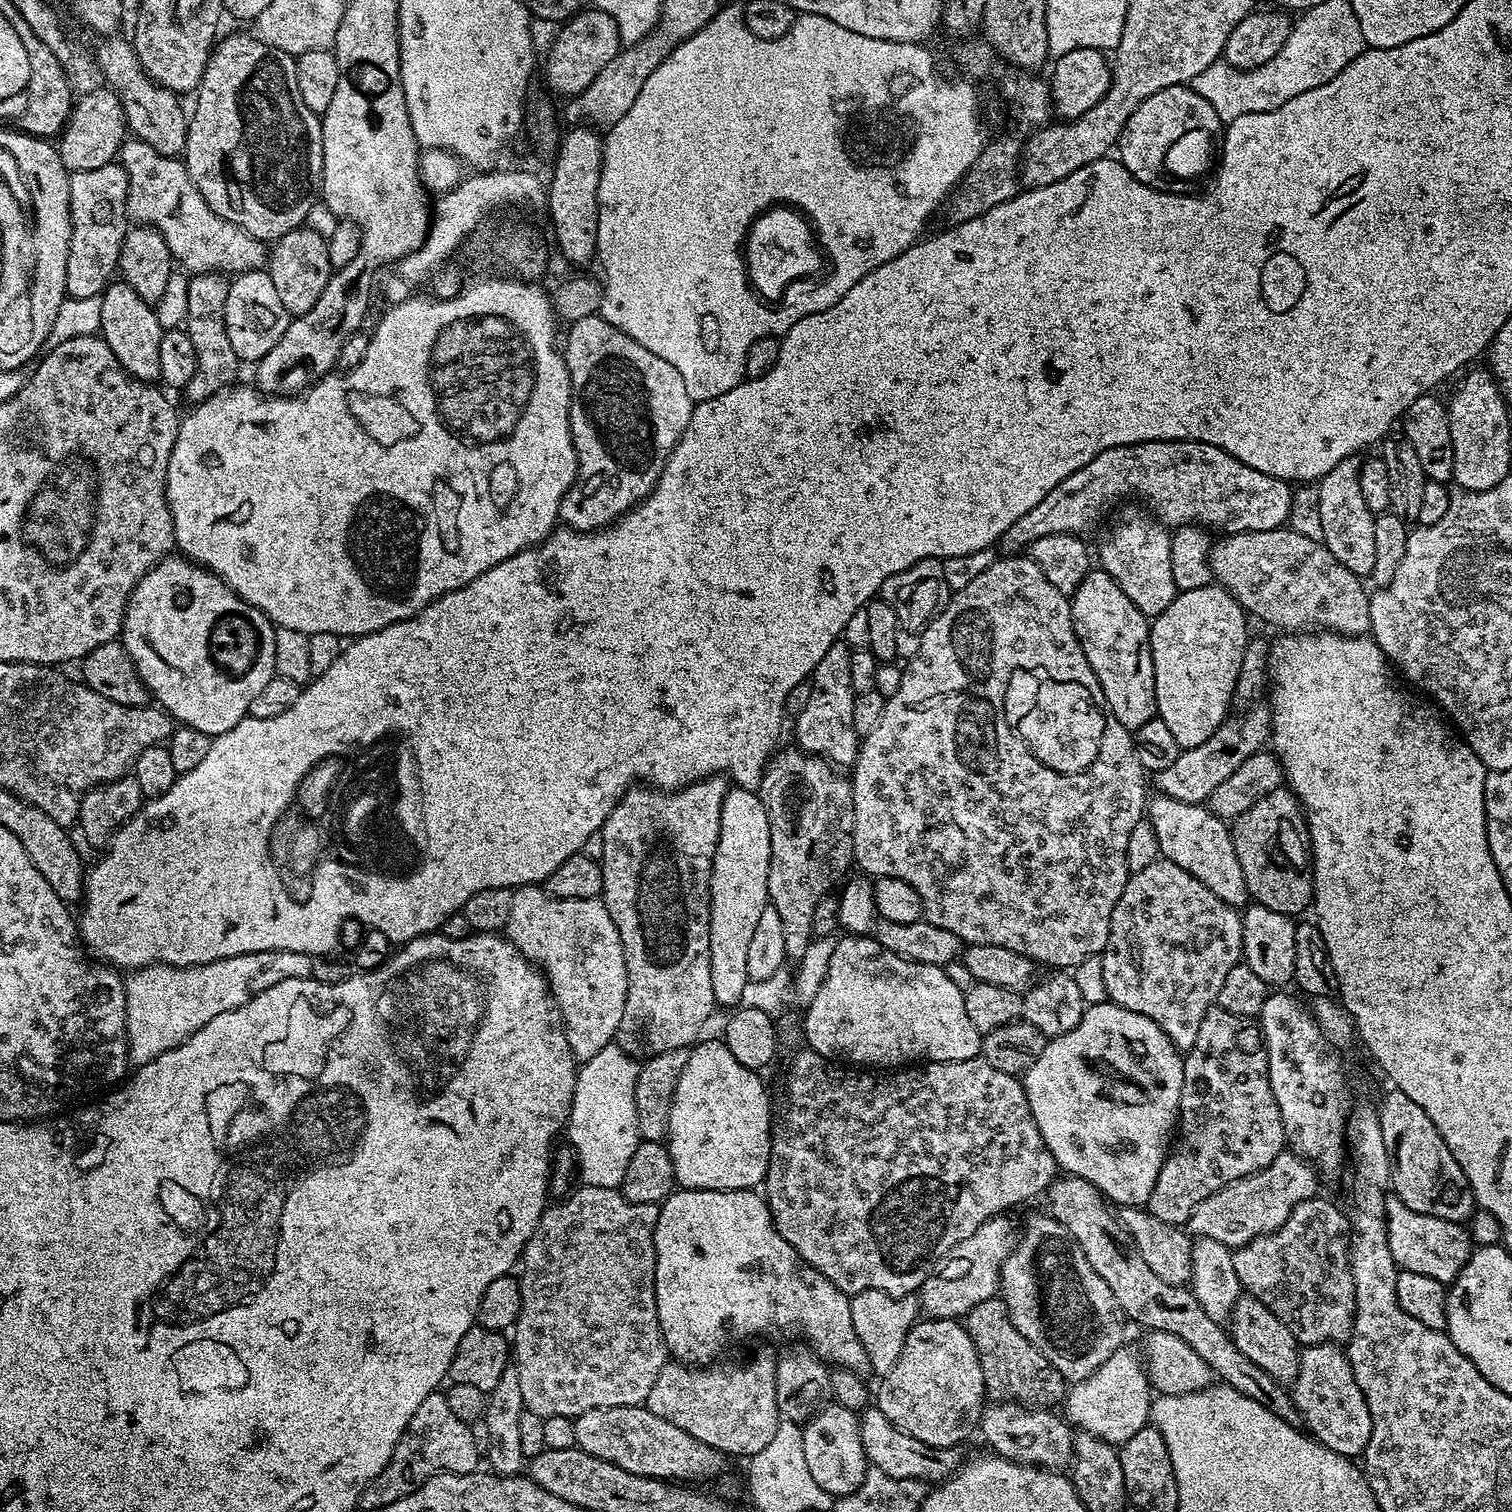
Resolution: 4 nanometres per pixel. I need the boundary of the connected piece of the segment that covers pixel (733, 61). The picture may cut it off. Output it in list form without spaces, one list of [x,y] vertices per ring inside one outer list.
[[[724,6],[721,7],[711,23],[704,25],[699,32],[688,37],[674,49],[673,53],[646,80],[637,101],[625,116],[617,124],[607,129],[606,135],[603,137],[604,157],[598,182],[600,209],[598,210],[595,259],[598,264],[600,260],[600,268],[604,271],[604,276],[602,275],[604,301],[601,303],[599,315],[603,316],[606,322],[610,322],[610,326],[622,330],[622,334],[634,338],[634,342],[638,342],[638,346],[646,346],[646,350],[650,350],[650,354],[658,354],[658,358],[670,362],[670,366],[674,366],[674,370],[678,370],[678,374],[682,374],[682,382],[686,382],[686,394],[690,394],[690,398],[694,402],[718,398],[718,394],[726,394],[730,390],[734,390],[734,386],[742,383],[745,379],[746,354],[758,338],[783,337],[784,333],[790,330],[790,326],[794,326],[794,322],[798,322],[810,314],[825,312],[830,306],[839,302],[842,294],[846,294],[846,290],[850,290],[850,286],[854,286],[854,282],[862,282],[862,278],[866,278],[866,274],[870,274],[870,270],[890,262],[895,256],[902,254],[917,243],[922,236],[920,231],[927,226],[928,219],[939,210],[940,203],[944,199],[945,203],[953,195],[960,180],[976,165],[976,159],[982,154],[986,143],[984,124],[980,121],[980,100],[970,85],[955,84],[954,81],[940,76],[939,70],[936,69],[935,58],[924,47],[923,43],[903,44],[902,42],[862,38],[862,34],[854,34],[854,30],[846,30],[846,26],[838,26],[838,22],[830,22],[830,18],[822,18],[818,14],[797,15],[791,30],[782,38],[763,40],[746,27],[743,19],[736,17],[735,20],[728,6]]]

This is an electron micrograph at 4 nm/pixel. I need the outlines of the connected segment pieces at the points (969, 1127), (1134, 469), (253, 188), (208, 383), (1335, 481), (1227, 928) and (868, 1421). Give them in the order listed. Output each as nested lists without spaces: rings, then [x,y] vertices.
[[[803,1051],[793,1058],[788,1077],[784,1080],[788,1105],[772,1131],[772,1153],[768,1173],[764,1176],[762,1195],[768,1201],[778,1234],[794,1246],[805,1264],[818,1270],[849,1297],[858,1295],[862,1290],[882,1290],[891,1296],[913,1295],[950,1246],[962,1242],[962,1238],[970,1238],[970,1234],[974,1234],[974,1230],[978,1230],[978,1226],[991,1216],[1012,1210],[1008,1208],[1026,1203],[1039,1192],[1040,1195],[1047,1193],[1048,1187],[1057,1179],[1056,1159],[1054,1154],[1050,1154],[1038,1130],[1038,1122],[1034,1122],[1034,1114],[1030,1114],[1030,1102],[1026,1102],[1023,1083],[1015,1076],[996,1070],[980,1056],[962,1062],[928,1062],[923,1066],[908,1066],[891,1074],[881,1074],[876,1070],[849,1070],[839,1063],[829,1063],[816,1052]]]
[[[1143,440],[1137,444],[1102,450],[1102,454],[1086,462],[1082,470],[1074,470],[1070,478],[1058,482],[1058,486],[1054,486],[1054,490],[1050,490],[1050,494],[1034,506],[1034,510],[1022,514],[1022,518],[1018,518],[1018,522],[1014,522],[1014,526],[1000,536],[998,548],[1004,554],[1020,554],[1038,538],[1046,538],[1046,534],[1085,534],[1099,522],[1100,515],[1115,500],[1124,500],[1128,495],[1145,500],[1151,515],[1165,526],[1194,524],[1208,530],[1217,528],[1220,534],[1274,530],[1288,524],[1293,491],[1289,481],[1262,474],[1262,470],[1254,470],[1254,466],[1238,462],[1238,458],[1226,454],[1226,450],[1218,450],[1218,446],[1193,440]]]
[[[236,32],[219,41],[213,47],[211,56],[208,57],[208,65],[204,71],[204,77],[199,88],[194,93],[196,109],[191,109],[188,122],[188,137],[182,153],[182,159],[188,168],[190,178],[194,186],[202,194],[202,198],[222,218],[234,222],[242,230],[246,230],[255,236],[257,240],[275,242],[280,237],[292,232],[304,224],[306,214],[310,214],[310,206],[318,202],[320,192],[320,179],[322,178],[322,130],[320,129],[321,117],[306,107],[302,102],[302,93],[298,91],[298,78],[296,77],[296,57],[286,54],[282,50],[270,47],[266,42],[256,39],[255,35],[244,32]]]
[[[202,272],[193,275],[188,281],[186,316],[183,329],[187,332],[194,354],[198,358],[198,366],[194,370],[194,378],[182,389],[182,396],[189,400],[189,405],[200,404],[206,398],[231,388],[240,376],[242,361],[234,354],[234,346],[230,346],[230,338],[226,335],[226,294],[229,281],[215,272]]]
[[[1359,455],[1342,458],[1330,474],[1326,474],[1315,485],[1318,490],[1318,514],[1322,517],[1322,543],[1356,576],[1371,577],[1374,570],[1374,522],[1376,516],[1366,506],[1362,498],[1362,482],[1360,481]]]
[[[1166,859],[1155,860],[1146,866],[1146,870],[1138,870],[1131,873],[1122,890],[1122,898],[1118,898],[1118,906],[1114,906],[1114,914],[1110,918],[1110,934],[1108,941],[1100,956],[1102,962],[1102,982],[1106,982],[1106,994],[1108,1000],[1113,1004],[1122,1006],[1126,1010],[1134,1010],[1138,1014],[1146,1014],[1150,1022],[1154,1022],[1166,1034],[1173,1046],[1178,1050],[1187,1050],[1194,1046],[1194,1038],[1198,1038],[1198,1029],[1202,1026],[1202,1018],[1216,1004],[1218,990],[1222,990],[1222,981],[1225,980],[1226,974],[1234,970],[1234,966],[1241,963],[1244,943],[1242,942],[1242,922],[1240,921],[1241,913],[1237,909],[1231,908],[1222,898],[1216,897],[1207,886],[1202,886],[1198,878],[1186,874],[1182,866],[1174,866],[1174,862]]]
[[[869,1406],[859,1413],[860,1433],[862,1434],[862,1450],[866,1454],[869,1465],[890,1474],[890,1478],[914,1478],[925,1482],[943,1482],[960,1467],[962,1457],[961,1449],[955,1448],[931,1448],[926,1442],[918,1442],[918,1438],[910,1438],[882,1410],[875,1406]]]

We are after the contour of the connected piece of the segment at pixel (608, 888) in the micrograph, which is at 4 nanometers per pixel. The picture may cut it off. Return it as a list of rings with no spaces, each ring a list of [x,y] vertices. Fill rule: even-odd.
[[[723,775],[707,776],[684,788],[674,792],[657,790],[651,786],[633,786],[614,806],[614,810],[606,818],[602,829],[602,899],[606,910],[610,910],[610,918],[614,918],[614,926],[618,926],[618,938],[622,938],[622,950],[626,958],[626,974],[628,975],[628,989],[626,990],[626,1010],[622,1010],[622,1022],[618,1022],[615,1044],[628,1056],[636,1057],[643,1062],[650,1056],[657,1056],[666,1050],[679,1048],[691,1049],[692,1045],[701,1039],[700,1031],[704,1023],[712,1016],[712,1008],[717,1007],[714,998],[714,982],[712,981],[712,951],[710,950],[710,874],[716,853],[716,843],[720,833],[720,819],[722,818],[722,802],[726,798],[730,784]]]

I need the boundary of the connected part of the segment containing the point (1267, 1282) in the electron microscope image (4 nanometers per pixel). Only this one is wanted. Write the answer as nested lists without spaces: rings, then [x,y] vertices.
[[[1313,1198],[1294,1206],[1277,1232],[1254,1238],[1233,1251],[1241,1289],[1258,1298],[1294,1334],[1296,1343],[1343,1345],[1352,1338],[1356,1295],[1348,1257],[1348,1217],[1328,1200]]]

